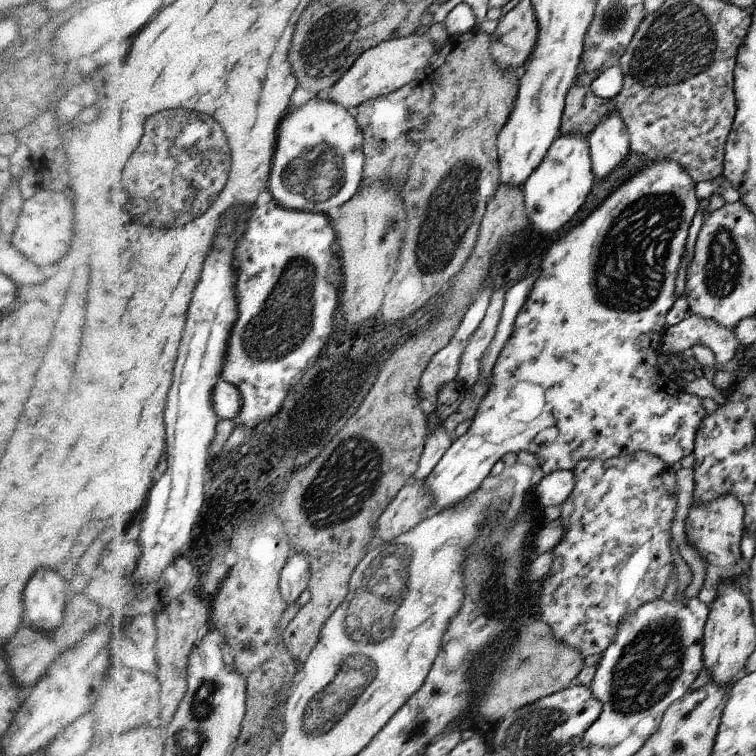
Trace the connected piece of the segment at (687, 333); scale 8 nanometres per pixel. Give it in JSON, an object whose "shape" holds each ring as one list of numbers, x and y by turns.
{"shape":[[697,315,682,320,676,326,665,330,660,352,670,355,690,351,695,344,704,344,716,356,716,363,729,362,739,346,732,331,724,329,711,319]]}

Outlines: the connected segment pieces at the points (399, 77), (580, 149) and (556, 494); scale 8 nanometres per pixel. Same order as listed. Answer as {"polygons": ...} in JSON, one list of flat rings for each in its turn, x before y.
{"polygons":[[[424,34,388,39,365,51,351,72,348,72,348,75,345,75,332,89,326,90,322,96,357,112,362,104,391,95,419,75,427,74,427,67,437,50]],[[560,134,543,164,522,187,528,222,540,232,558,232,584,206,592,186,594,174,591,170,590,146,587,140,580,136]],[[567,469,544,476,540,484,536,486,538,506,542,508,560,507,573,494,575,485,574,474]]]}

